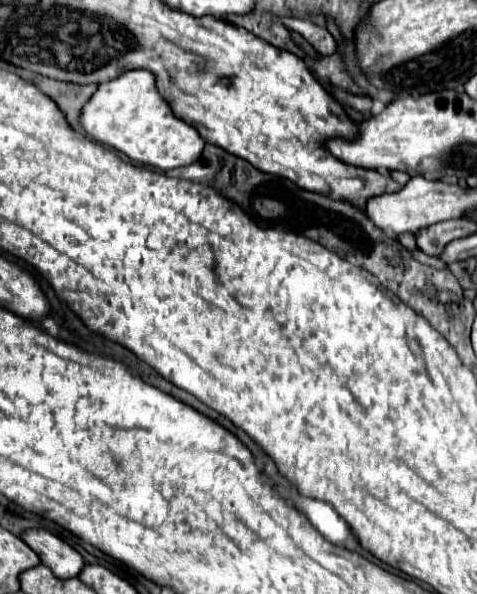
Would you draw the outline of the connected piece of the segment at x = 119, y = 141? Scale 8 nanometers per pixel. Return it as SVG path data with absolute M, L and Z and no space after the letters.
M131 70L115 80L99 84L93 98L81 110L81 126L95 142L105 144L133 162L171 170L195 162L205 146L197 130L175 118L161 94L155 90L155 78L147 70Z

